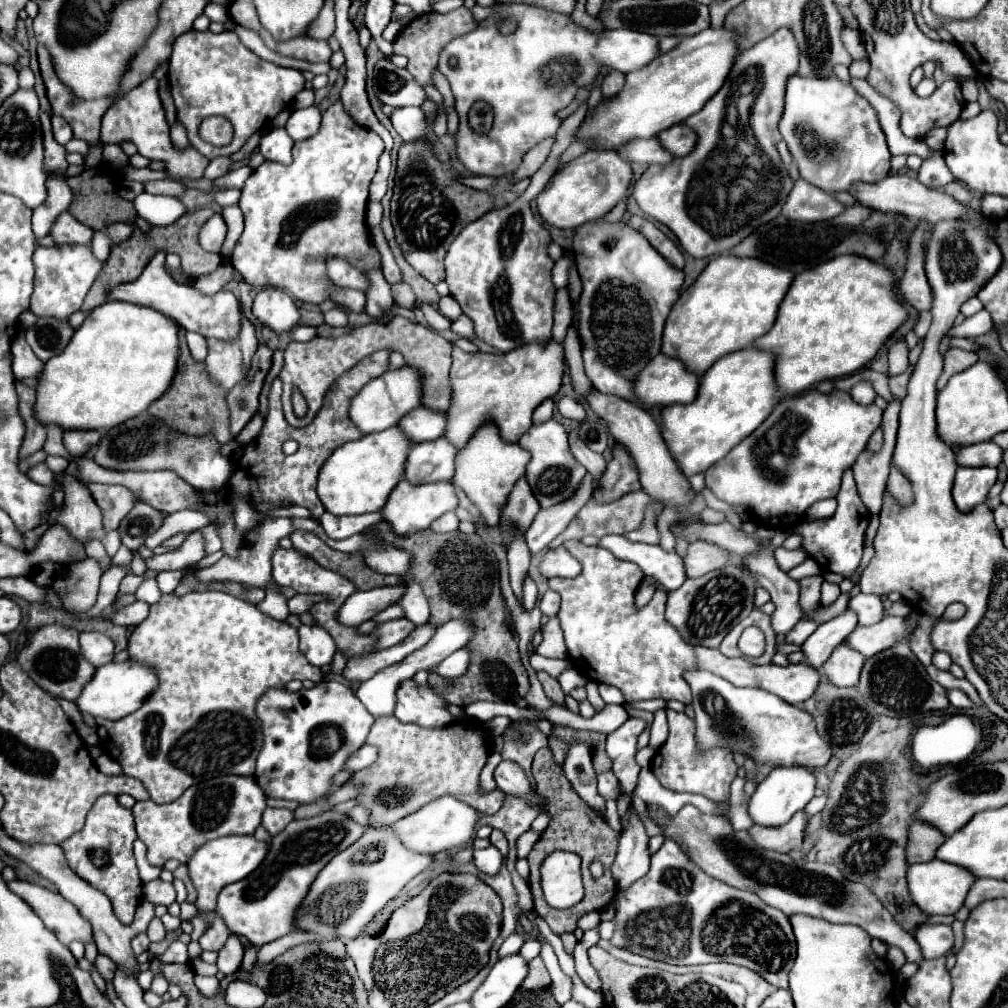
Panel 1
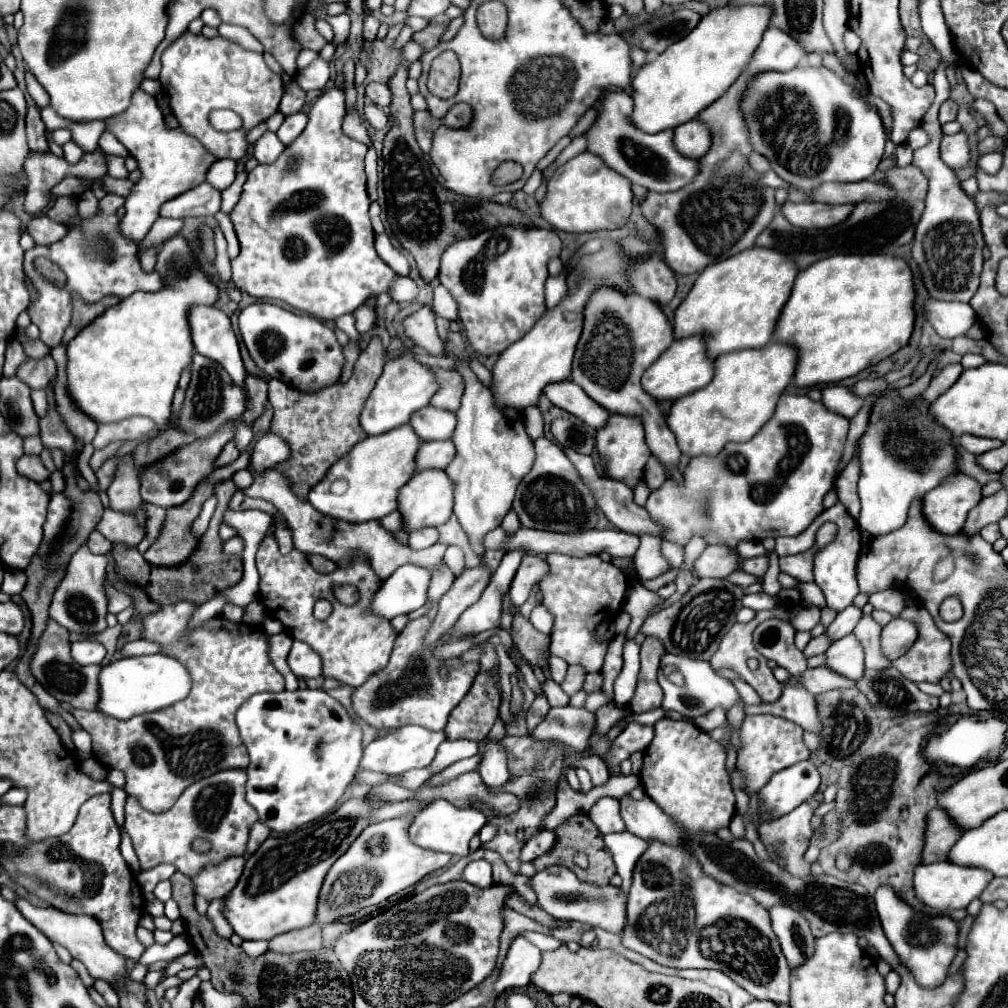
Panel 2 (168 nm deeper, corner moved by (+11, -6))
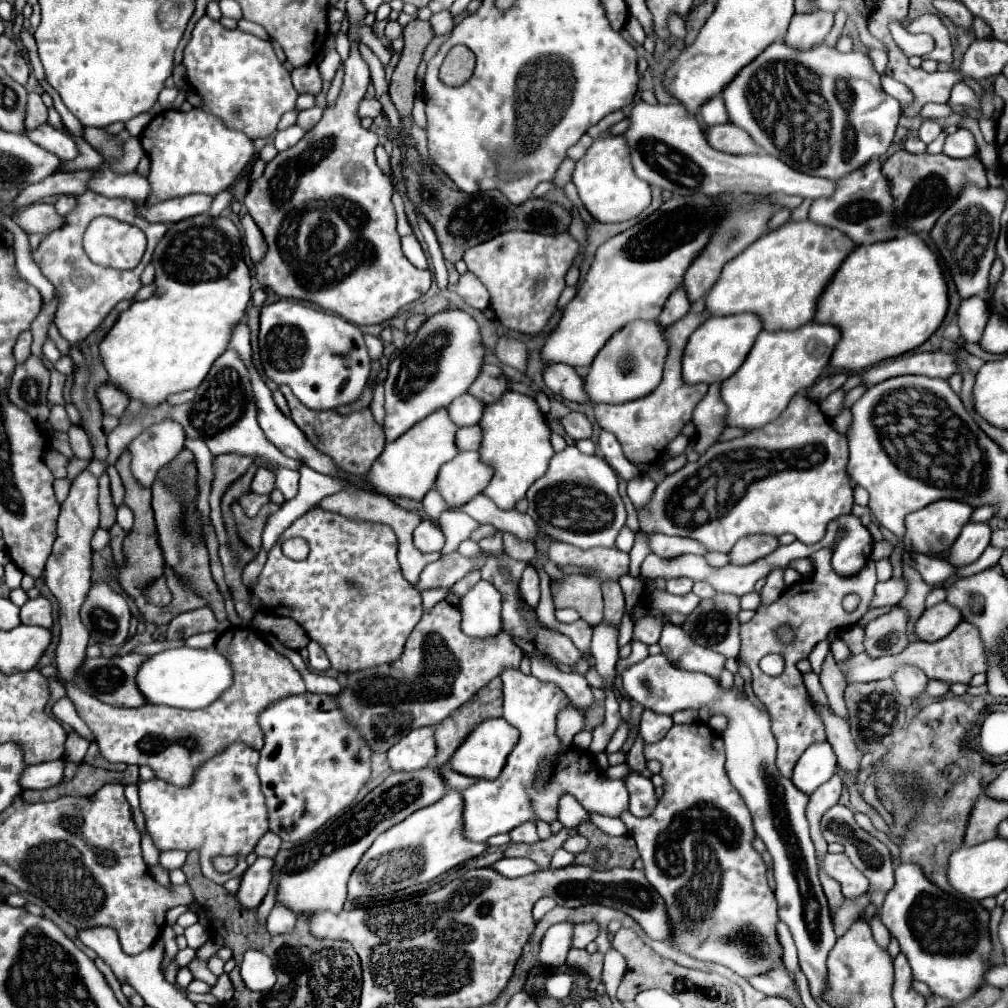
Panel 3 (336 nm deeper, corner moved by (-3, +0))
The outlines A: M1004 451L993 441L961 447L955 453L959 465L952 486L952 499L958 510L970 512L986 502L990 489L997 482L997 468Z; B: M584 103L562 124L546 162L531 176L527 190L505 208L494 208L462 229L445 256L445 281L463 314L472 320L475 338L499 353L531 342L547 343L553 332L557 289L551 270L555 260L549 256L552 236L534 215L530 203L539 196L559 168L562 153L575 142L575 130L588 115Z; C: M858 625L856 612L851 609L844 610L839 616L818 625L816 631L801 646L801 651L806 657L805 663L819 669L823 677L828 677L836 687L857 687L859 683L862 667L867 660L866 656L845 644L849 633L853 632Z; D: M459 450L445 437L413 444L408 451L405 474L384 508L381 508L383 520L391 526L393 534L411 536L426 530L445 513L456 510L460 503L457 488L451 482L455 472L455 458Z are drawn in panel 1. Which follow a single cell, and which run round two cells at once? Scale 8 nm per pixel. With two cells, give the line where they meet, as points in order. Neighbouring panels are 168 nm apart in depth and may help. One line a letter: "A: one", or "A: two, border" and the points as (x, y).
A: two, border (959, 466), (992, 466), (995, 468)
B: one
C: two, border (844, 643), (840, 643), (819, 668)
D: two, border (403, 479), (405, 478), (414, 484), (441, 479), (450, 481)

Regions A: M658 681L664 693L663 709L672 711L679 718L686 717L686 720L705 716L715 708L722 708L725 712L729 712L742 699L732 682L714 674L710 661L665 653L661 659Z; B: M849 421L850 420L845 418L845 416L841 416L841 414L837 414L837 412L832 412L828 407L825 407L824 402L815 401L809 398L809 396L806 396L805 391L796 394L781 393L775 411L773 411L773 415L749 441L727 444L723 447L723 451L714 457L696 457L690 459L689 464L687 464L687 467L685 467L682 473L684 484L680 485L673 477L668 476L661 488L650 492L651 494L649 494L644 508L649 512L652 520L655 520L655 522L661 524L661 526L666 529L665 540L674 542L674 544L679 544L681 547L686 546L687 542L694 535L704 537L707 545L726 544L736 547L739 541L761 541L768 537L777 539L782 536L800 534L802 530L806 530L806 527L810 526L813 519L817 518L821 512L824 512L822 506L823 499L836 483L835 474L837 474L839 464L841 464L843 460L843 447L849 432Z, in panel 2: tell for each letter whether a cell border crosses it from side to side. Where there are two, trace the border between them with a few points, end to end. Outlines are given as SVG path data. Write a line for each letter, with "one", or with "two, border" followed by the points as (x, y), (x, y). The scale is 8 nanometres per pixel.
A: one
B: one

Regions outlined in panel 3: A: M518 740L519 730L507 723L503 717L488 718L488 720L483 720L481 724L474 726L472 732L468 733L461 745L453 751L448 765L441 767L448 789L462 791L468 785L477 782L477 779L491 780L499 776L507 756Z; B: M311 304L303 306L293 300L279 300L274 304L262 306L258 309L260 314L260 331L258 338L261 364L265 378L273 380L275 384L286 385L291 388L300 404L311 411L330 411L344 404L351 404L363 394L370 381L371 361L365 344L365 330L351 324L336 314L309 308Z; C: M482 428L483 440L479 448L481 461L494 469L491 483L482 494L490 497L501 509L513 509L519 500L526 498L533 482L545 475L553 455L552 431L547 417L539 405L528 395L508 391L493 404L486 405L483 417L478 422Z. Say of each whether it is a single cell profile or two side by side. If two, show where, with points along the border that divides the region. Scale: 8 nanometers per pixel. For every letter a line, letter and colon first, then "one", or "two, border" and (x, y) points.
A: two, border (447, 766), (462, 775), (468, 775), (476, 779)
B: one
C: one

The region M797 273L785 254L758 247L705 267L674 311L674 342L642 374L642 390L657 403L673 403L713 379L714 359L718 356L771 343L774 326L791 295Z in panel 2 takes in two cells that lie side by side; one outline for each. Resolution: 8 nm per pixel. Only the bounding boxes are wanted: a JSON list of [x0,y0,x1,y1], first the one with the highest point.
[[674,247,797,360],[641,335,714,402]]

